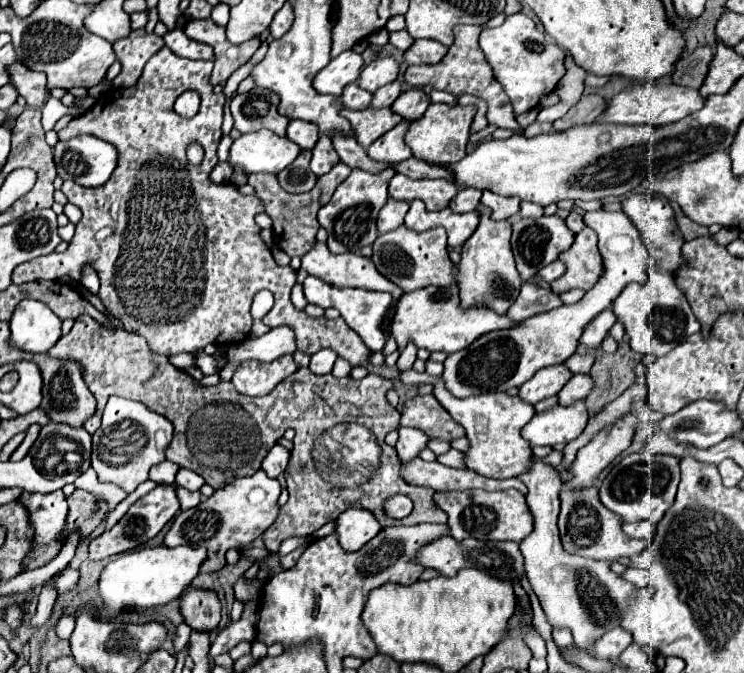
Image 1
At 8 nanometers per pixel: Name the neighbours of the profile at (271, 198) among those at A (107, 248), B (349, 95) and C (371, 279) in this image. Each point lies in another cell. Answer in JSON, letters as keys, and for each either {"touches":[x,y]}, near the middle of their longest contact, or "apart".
{"A":{"touches":[260,200]},"B":"apart","C":{"touches":[310,250]}}

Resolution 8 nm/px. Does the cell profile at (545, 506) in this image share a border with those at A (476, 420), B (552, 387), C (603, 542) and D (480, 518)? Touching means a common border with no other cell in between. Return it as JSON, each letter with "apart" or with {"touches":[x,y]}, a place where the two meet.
{"A":{"touches":[527,468]},"B":"apart","C":{"touches":[561,542]},"D":{"touches":[532,516]}}

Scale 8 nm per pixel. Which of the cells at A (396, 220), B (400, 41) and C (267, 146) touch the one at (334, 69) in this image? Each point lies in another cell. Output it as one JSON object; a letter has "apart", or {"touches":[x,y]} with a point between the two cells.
{"A":"apart","B":"apart","C":"apart"}

